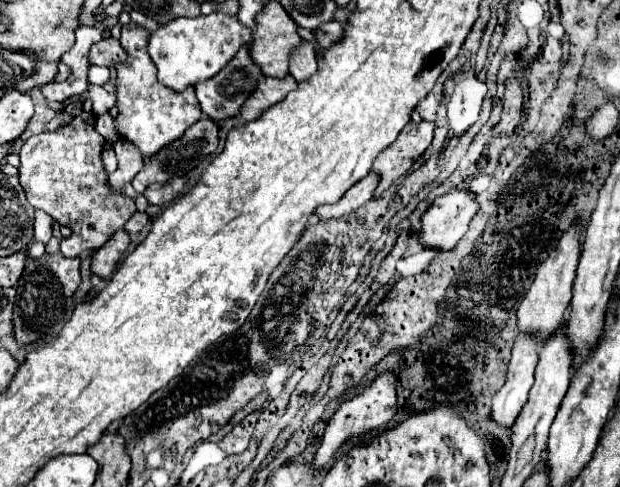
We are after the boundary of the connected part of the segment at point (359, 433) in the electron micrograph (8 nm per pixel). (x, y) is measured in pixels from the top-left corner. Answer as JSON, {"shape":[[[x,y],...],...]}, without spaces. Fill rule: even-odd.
{"shape":[[[383,374],[369,388],[365,388],[363,394],[359,394],[359,396],[355,396],[351,400],[345,400],[341,404],[341,408],[335,412],[335,416],[331,418],[331,422],[329,422],[329,426],[325,430],[325,436],[321,440],[319,450],[315,452],[313,470],[321,470],[323,466],[327,466],[333,460],[333,456],[337,454],[337,450],[347,440],[363,438],[371,430],[379,430],[379,428],[385,428],[389,424],[389,420],[397,414],[397,396],[395,396],[395,384],[393,382],[395,382],[393,374]]]}

